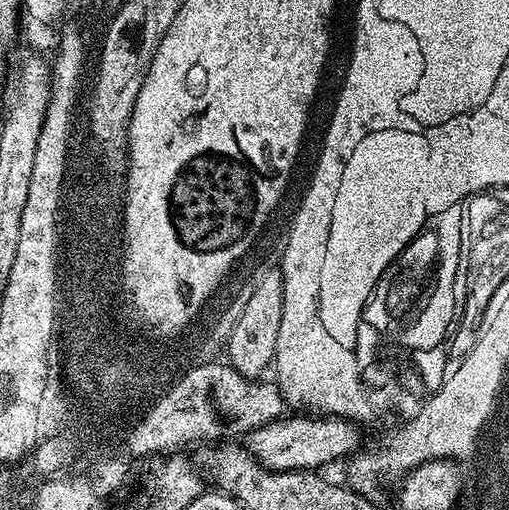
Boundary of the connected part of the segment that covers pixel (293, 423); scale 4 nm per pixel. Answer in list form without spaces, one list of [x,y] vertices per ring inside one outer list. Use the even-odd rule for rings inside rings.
[[[300,416],[291,417],[287,421],[278,419],[246,432],[245,447],[254,456],[255,462],[271,471],[315,471],[346,455],[354,456],[360,450],[359,437],[362,430],[352,420]]]

